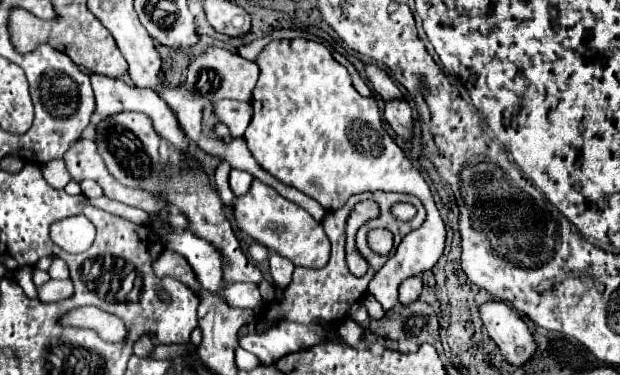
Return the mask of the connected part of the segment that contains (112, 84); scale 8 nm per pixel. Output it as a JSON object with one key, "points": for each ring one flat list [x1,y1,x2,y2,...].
{"points":[[91,74,91,84,93,84,93,92,95,92,95,100,97,100,97,108,95,114,91,116,93,126,97,126,99,118,107,118,111,114,123,112,123,110,133,110,133,112,141,112,147,114,153,120,153,128,163,136,166,142,166,152,160,153,162,161,168,160,177,164,181,158,189,155,189,148,187,148,187,138,181,134,179,130,179,122,175,118,175,114,171,112,171,108,159,98,159,94,151,88,133,88,127,86,123,80,117,78,107,78,107,76,99,76,99,74]]}

